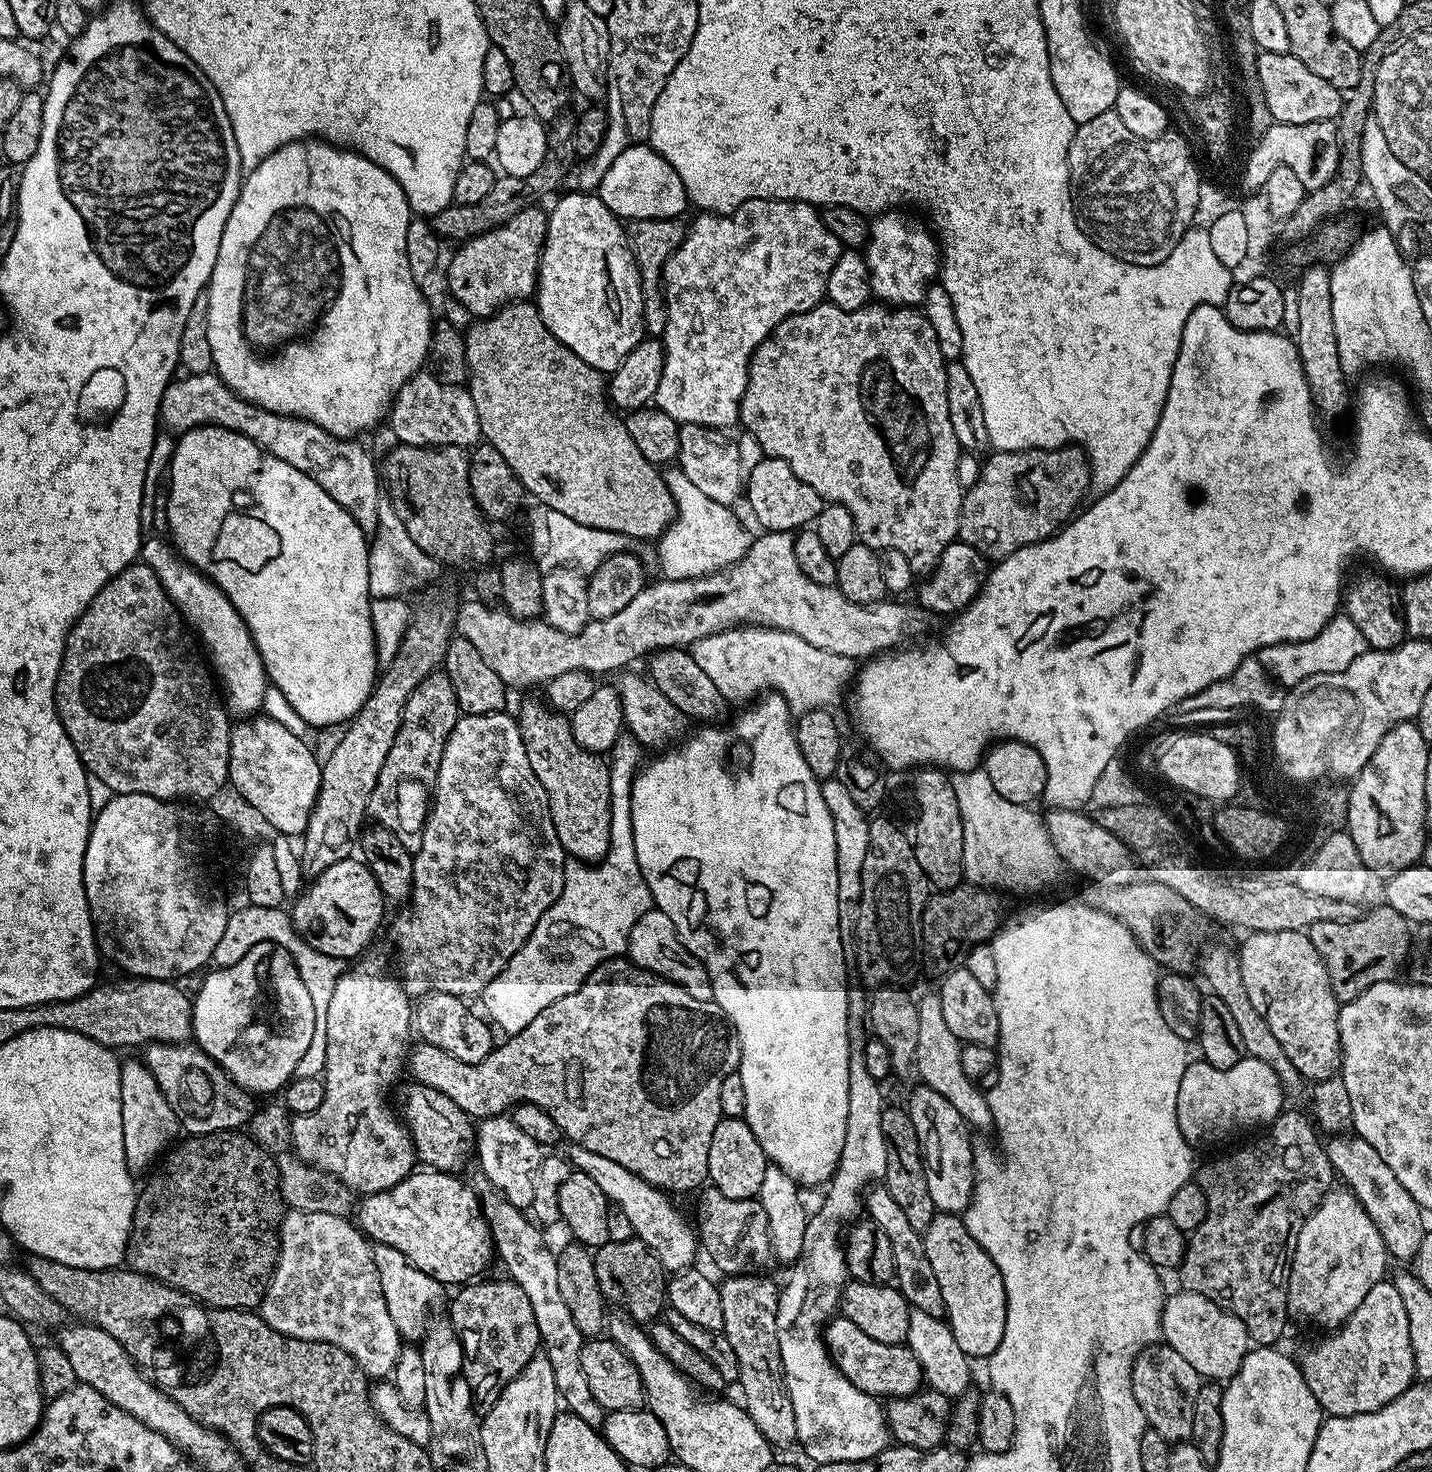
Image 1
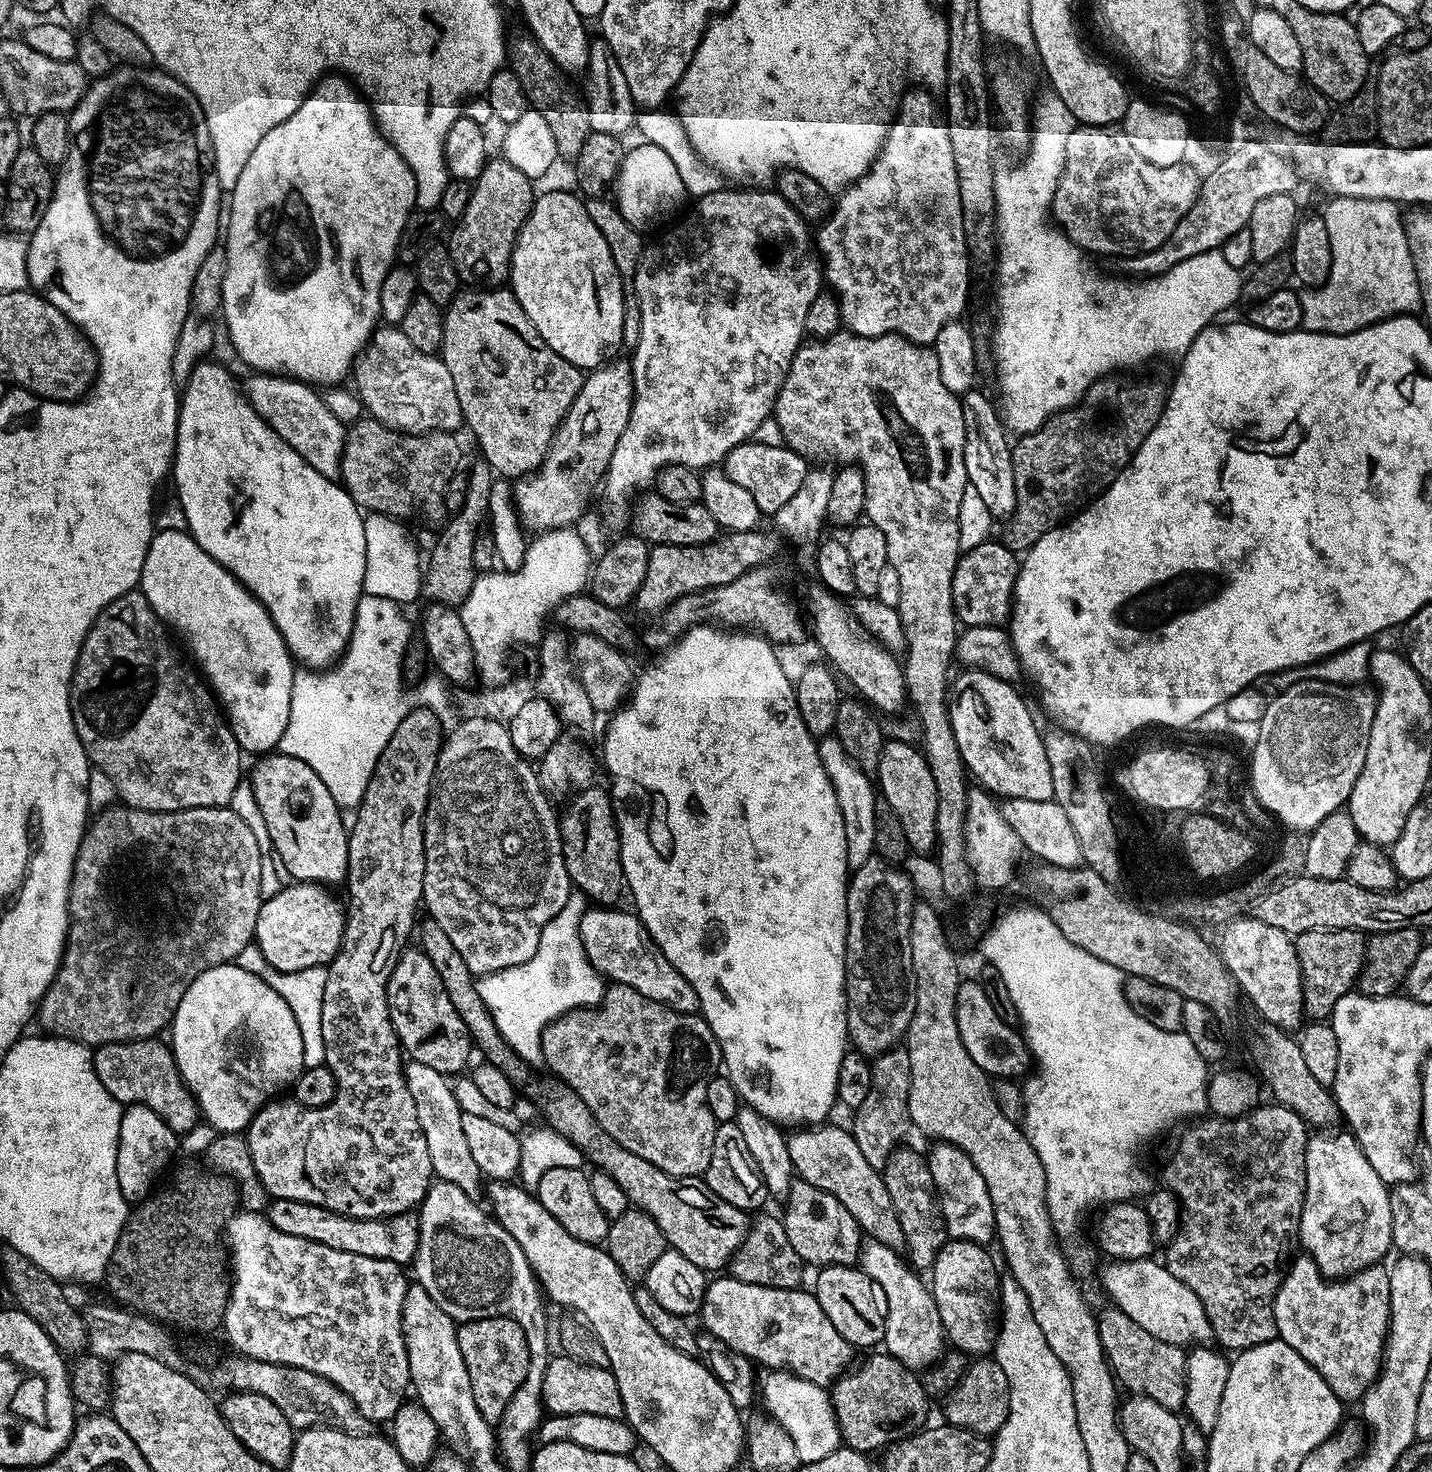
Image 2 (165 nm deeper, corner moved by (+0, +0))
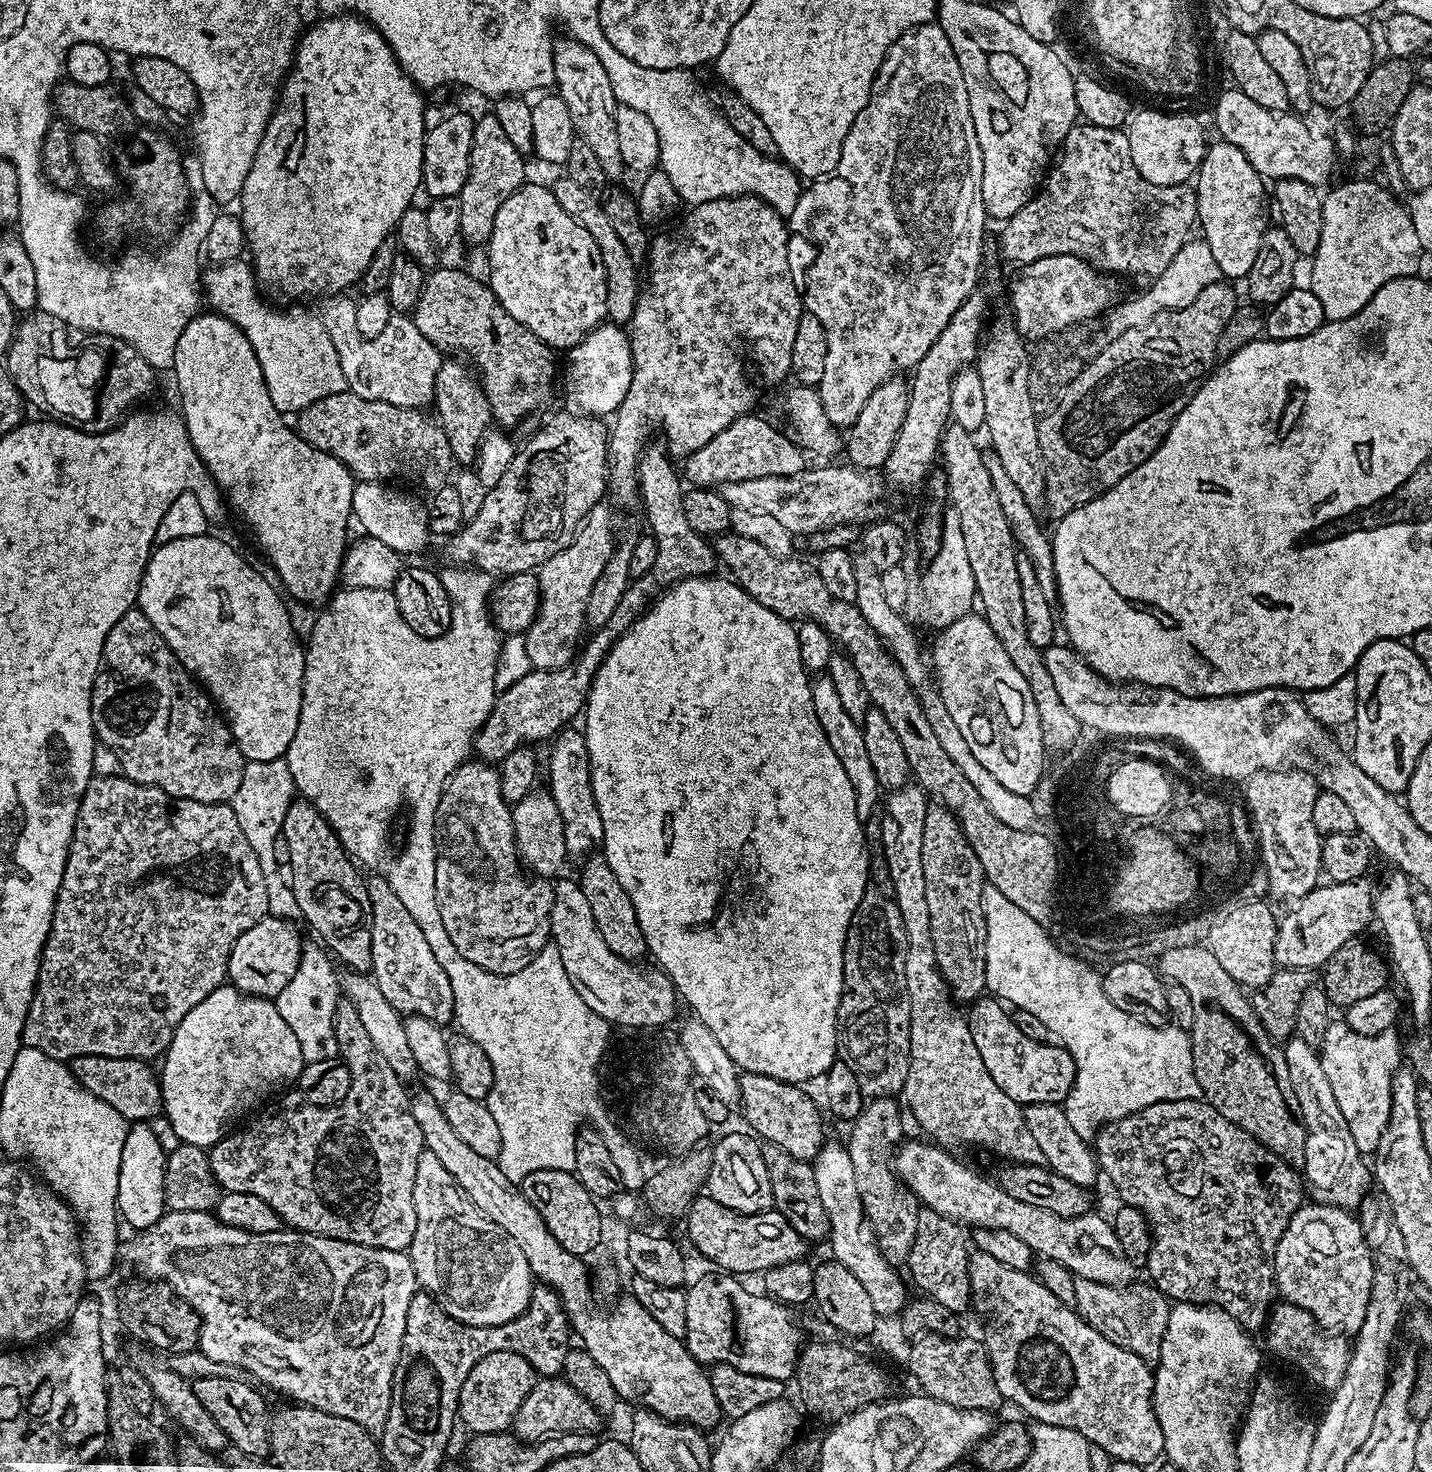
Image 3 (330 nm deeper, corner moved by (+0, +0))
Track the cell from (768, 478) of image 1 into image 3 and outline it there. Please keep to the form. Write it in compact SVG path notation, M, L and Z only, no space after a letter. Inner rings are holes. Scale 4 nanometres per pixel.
M749 414L730 422L722 434L710 438L706 446L689 454L683 461L684 468L682 464L683 479L692 486L719 486L750 478L793 476L805 471L805 453L796 440L788 434L783 436L770 421L756 415Z

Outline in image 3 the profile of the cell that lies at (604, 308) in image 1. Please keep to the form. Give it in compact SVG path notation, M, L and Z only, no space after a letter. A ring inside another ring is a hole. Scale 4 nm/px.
M525 182L514 194L510 194L510 198L506 198L506 202L502 202L502 210L498 210L498 218L494 218L494 230L491 238L488 239L486 251L488 251L486 280L493 294L498 298L498 302L504 307L506 314L510 314L510 318L518 318L518 322L522 322L522 326L529 328L549 348L553 350L572 348L583 336L590 334L608 320L606 270L602 266L602 254L598 254L598 242L594 242L594 238L590 238L589 232L581 224L574 222L574 218L570 218L570 214L566 214L566 210L562 210L562 206L558 206L558 198L554 198L551 187L544 185L543 188L540 184Z

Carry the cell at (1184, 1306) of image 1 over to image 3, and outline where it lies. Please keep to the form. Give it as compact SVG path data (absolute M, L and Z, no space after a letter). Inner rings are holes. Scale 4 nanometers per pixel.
M935 1143L899 1145L894 1156L894 1171L903 1187L923 1207L934 1210L961 1226L993 1228L1014 1234L1037 1257L1057 1260L1073 1277L1090 1282L1128 1286L1133 1283L1134 1269L1128 1259L1120 1252L1118 1238L1111 1223L1100 1216L1089 1214L1078 1218L1058 1218L1050 1210L1030 1206L1030 1202L1018 1202L1010 1198L999 1183L979 1176L972 1169L952 1157L951 1151Z

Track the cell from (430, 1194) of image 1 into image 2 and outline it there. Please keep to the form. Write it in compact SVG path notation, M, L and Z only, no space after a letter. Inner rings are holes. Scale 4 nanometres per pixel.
M273 1199L271 1203L266 1209L268 1221L278 1230L282 1230L282 1234L294 1234L294 1238L306 1238L310 1242L330 1246L330 1250L389 1260L401 1266L411 1265L416 1259L420 1222L412 1212L404 1212L400 1216L385 1216L382 1220L363 1220L331 1212L310 1202Z

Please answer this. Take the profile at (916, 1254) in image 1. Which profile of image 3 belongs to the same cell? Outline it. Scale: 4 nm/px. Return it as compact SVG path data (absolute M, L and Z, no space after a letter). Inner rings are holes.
M746 1072L740 1077L739 1107L744 1108L744 1116L749 1124L747 1127L761 1141L782 1146L786 1154L812 1162L819 1154L826 1134L822 1132L820 1112L804 1090L799 1084L787 1084L776 1078Z

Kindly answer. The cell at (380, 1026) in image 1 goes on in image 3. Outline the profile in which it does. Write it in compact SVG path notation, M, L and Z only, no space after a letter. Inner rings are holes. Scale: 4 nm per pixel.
M341 1002L336 1005L334 1038L338 1038L339 1059L343 1060L350 1070L350 1094L346 1094L343 1102L329 1108L314 1108L310 1104L301 1103L299 1105L300 1108L284 1108L281 1112L274 1113L273 1116L257 1115L255 1118L252 1118L257 1118L257 1120L249 1119L243 1127L236 1130L241 1130L241 1132L233 1131L231 1134L225 1135L223 1140L219 1140L213 1146L208 1152L210 1168L214 1178L220 1183L220 1187L224 1192L258 1194L258 1198L262 1198L262 1202L266 1202L266 1206L273 1208L280 1215L281 1221L289 1229L297 1232L306 1232L309 1236L325 1236L326 1238L341 1240L342 1242L350 1242L351 1244L361 1244L371 1248L403 1252L412 1247L412 1239L416 1229L414 1174L418 1170L418 1158L426 1151L422 1130L418 1130L418 1122L414 1122L410 1092L404 1089L407 1088L405 1081L400 1080L398 1074L394 1074L394 1070L390 1070L390 1065L386 1063L386 1058L382 1058L382 1054L378 1054L378 1050L374 1047L374 1041L370 1039L370 1034L366 1034L365 1028L362 1026L362 1018L358 1018L358 1010L354 1010L352 1004Z

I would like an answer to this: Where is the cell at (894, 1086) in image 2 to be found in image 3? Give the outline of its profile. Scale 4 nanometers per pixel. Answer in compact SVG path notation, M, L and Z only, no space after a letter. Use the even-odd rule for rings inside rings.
M892 1098L868 1100L858 1119L851 1121L852 1133L849 1134L848 1140L846 1139L846 1147L854 1164L858 1194L862 1194L864 1213L872 1232L876 1235L876 1245L892 1265L904 1266L908 1262L910 1246L914 1246L914 1234L918 1226L918 1204L902 1187L894 1171L894 1153L905 1139L904 1124L900 1121L901 1105L896 1105L896 1102Z

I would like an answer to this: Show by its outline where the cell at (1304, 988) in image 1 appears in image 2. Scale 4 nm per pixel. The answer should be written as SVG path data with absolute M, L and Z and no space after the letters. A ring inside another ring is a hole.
M1244 914L1244 916L1239 920L1239 918L1233 918L1229 920L1226 924L1224 933L1220 936L1220 944L1218 943L1218 951L1221 956L1224 957L1224 964L1230 970L1230 974L1236 980L1236 983L1243 995L1248 996L1248 1000L1253 1004L1254 1007L1257 1008L1258 1011L1261 1012L1263 1019L1267 1021L1269 1024L1277 1024L1279 1028L1283 1028L1285 1030L1293 1030L1292 1028L1299 1029L1301 1025L1305 1023L1306 1017L1304 1015L1304 987L1302 986L1302 970L1300 969L1300 963L1298 962L1298 954L1296 953L1296 941L1293 937L1289 936L1288 933L1283 932L1282 930L1278 930L1278 926L1268 926L1266 922L1262 922L1261 920L1256 919L1255 915L1252 914Z

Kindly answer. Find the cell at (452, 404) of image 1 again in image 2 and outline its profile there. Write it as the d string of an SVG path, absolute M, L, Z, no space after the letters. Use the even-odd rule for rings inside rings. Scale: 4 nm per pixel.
M380 326L372 334L370 343L360 353L354 365L356 376L355 391L360 403L371 419L382 422L387 428L396 428L400 432L451 432L464 424L462 406L458 402L458 390L454 390L454 378L446 370L443 359L431 352L418 350L410 338L396 326Z

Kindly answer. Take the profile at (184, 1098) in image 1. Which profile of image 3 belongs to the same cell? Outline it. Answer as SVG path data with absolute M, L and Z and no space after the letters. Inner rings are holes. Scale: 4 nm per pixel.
M86 1054L70 1062L74 1078L83 1088L90 1090L94 1098L102 1098L106 1106L114 1106L129 1122L152 1122L164 1110L164 1099L157 1073L152 1073L153 1065L134 1058L106 1058Z

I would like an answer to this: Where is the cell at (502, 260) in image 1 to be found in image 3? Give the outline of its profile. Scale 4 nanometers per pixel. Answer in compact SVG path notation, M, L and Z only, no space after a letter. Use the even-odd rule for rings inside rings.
M495 114L476 120L470 170L459 195L462 202L460 236L466 243L487 245L494 230L494 218L498 218L498 210L502 210L502 202L506 202L506 198L510 198L510 194L514 194L526 182L524 160L522 153L514 150L514 142L506 138Z

